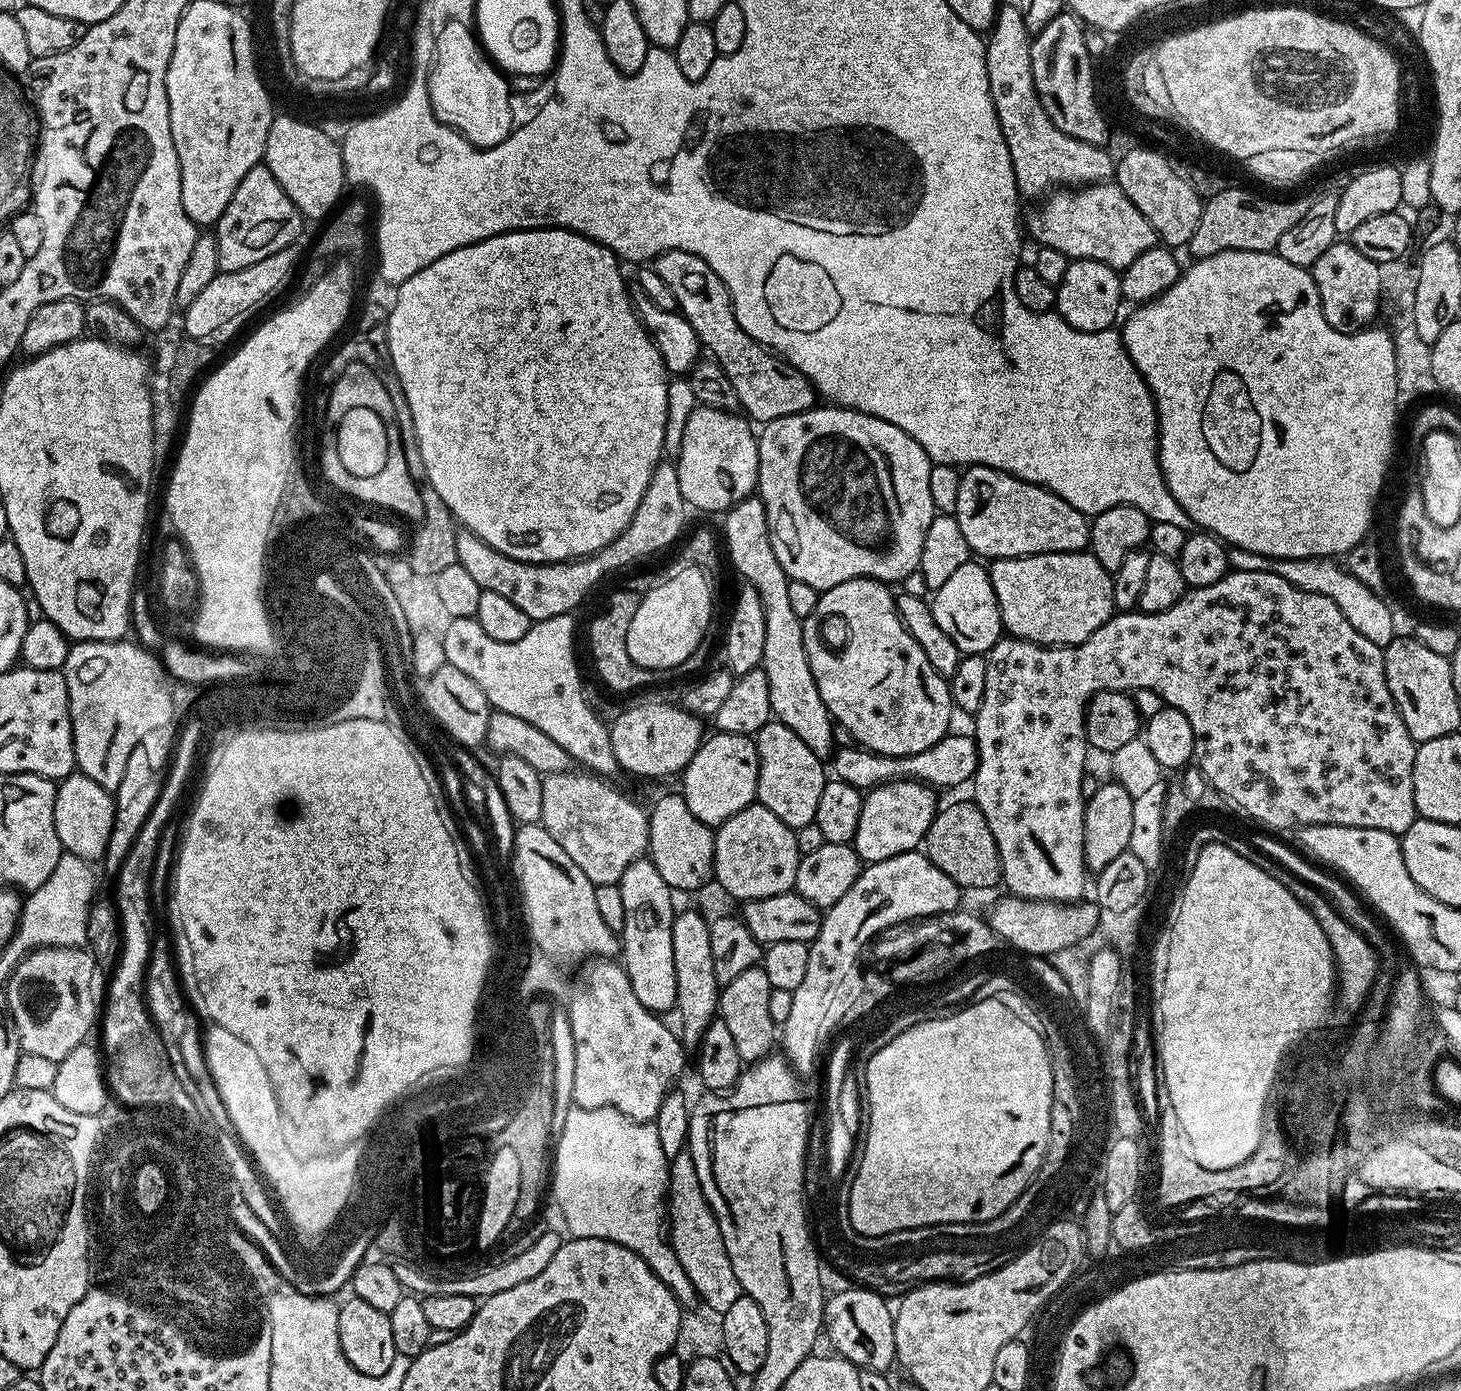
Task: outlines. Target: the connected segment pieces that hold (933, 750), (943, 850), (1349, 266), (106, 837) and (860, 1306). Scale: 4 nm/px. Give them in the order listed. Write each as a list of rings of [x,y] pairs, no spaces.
[[[949,734],[943,736],[934,746],[913,756],[880,756],[877,752],[869,752],[859,746],[842,748],[831,757],[833,760],[832,764],[830,760],[830,768],[831,771],[832,768],[836,771],[833,772],[835,779],[861,790],[871,790],[880,784],[901,778],[919,780],[933,789],[941,790],[940,788],[956,788],[964,783],[967,785],[975,777],[979,757],[976,741],[971,735]]]
[[[971,799],[960,800],[957,804],[948,804],[945,808],[943,805],[932,820],[930,830],[924,835],[922,848],[932,864],[938,866],[938,870],[942,870],[954,883],[960,885],[961,889],[988,888],[991,884],[1001,883],[1000,855],[998,846],[994,842],[994,834],[990,834],[990,826],[982,810]]]
[[[1337,242],[1327,248],[1310,269],[1313,284],[1318,286],[1320,311],[1331,328],[1340,332],[1363,332],[1373,323],[1382,303],[1379,264],[1354,250],[1351,242]]]
[[[73,774],[65,776],[63,780],[59,781],[56,790],[56,805],[54,806],[54,826],[60,839],[61,849],[65,853],[77,855],[78,858],[89,862],[103,861],[104,851],[108,849],[108,843],[110,842],[115,817],[116,802],[113,793],[107,792],[101,784],[94,782],[94,778]]]
[[[851,1286],[841,1293],[831,1293],[824,1305],[824,1323],[826,1325],[826,1338],[832,1342],[835,1351],[850,1363],[861,1370],[869,1372],[887,1373],[888,1367],[896,1364],[896,1347],[894,1346],[894,1312],[876,1292],[868,1288]]]

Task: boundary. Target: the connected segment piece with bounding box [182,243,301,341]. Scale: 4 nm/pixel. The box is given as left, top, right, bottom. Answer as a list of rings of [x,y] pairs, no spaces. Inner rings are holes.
[[[294,243],[278,250],[278,254],[270,254],[270,258],[262,258],[262,262],[254,262],[254,266],[246,266],[233,272],[217,272],[214,282],[207,284],[202,294],[198,294],[198,298],[194,298],[194,302],[190,302],[190,306],[183,309],[183,335],[189,340],[207,341],[212,338],[208,336],[230,327],[235,320],[242,319],[259,304],[264,304],[271,296],[278,295],[291,282],[292,275],[296,272],[300,247],[299,243]]]

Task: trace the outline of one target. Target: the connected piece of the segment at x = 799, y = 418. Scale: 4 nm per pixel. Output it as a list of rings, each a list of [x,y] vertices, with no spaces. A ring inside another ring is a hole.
[[[823,406],[807,408],[805,412],[772,420],[759,429],[760,479],[758,481],[758,499],[764,504],[770,546],[774,550],[774,558],[778,558],[778,562],[789,580],[806,582],[806,586],[814,586],[819,593],[851,580],[865,579],[881,582],[895,580],[895,582],[901,582],[912,571],[919,569],[926,532],[930,529],[931,520],[938,515],[934,506],[934,498],[930,498],[930,470],[933,463],[928,459],[926,450],[922,450],[922,446],[918,446],[918,442],[914,442],[914,438],[910,438],[910,434],[898,430],[898,426],[894,426],[882,418],[874,418],[864,412],[857,412],[854,408],[828,407],[832,408],[823,408]]]

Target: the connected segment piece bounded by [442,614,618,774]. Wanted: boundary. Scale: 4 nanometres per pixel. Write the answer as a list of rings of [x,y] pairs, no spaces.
[[[569,614],[537,620],[525,636],[518,638],[518,642],[494,642],[494,638],[490,638],[490,634],[482,630],[482,626],[475,618],[467,616],[449,622],[442,633],[442,643],[447,663],[473,679],[495,711],[526,718],[526,722],[538,726],[542,734],[554,738],[554,742],[558,742],[562,750],[572,755],[577,765],[585,764],[580,766],[589,773],[604,774],[600,772],[617,771],[618,765],[612,750],[609,725],[597,717],[594,710],[582,698],[583,683],[580,668],[576,665],[576,652],[572,649],[572,643],[576,640],[576,618],[575,615]]]

